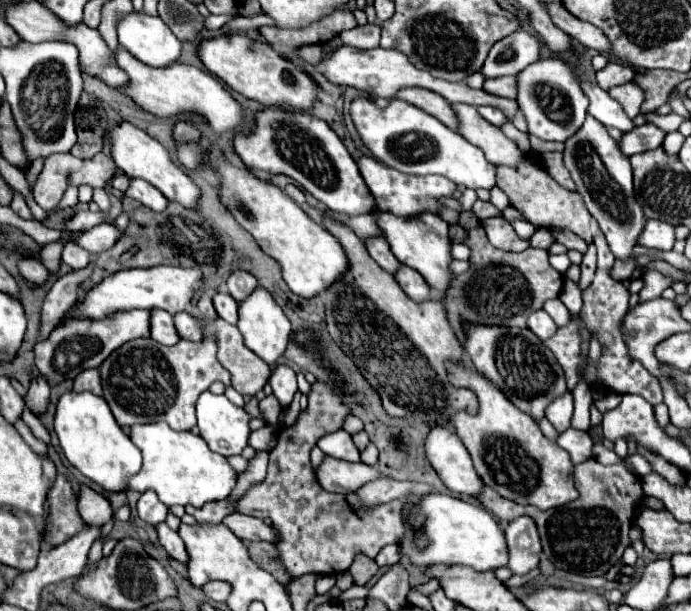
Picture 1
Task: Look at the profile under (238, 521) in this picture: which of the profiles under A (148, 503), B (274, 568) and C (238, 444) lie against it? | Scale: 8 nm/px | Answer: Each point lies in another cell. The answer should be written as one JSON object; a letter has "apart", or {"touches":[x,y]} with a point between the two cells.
{"A":"apart","B":{"touches":[257,540]},"C":"apart"}

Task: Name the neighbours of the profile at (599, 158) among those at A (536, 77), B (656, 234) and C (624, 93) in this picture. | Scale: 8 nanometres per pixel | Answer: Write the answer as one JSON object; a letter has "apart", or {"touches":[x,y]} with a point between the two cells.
{"A":{"touches":[577,129]},"B":{"touches":[641,231]},"C":"apart"}

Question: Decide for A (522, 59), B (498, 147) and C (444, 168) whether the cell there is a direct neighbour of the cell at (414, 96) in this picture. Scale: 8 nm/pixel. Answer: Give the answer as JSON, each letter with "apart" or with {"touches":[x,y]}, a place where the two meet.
{"A":"apart","B":{"touches":[457,117]},"C":{"touches":[428,112]}}

